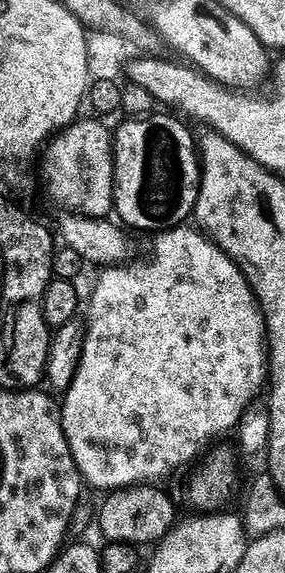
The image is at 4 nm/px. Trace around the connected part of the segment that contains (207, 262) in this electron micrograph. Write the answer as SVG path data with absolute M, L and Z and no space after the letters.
M172 227L160 234L155 245L155 261L151 261L148 265L137 265L135 267L107 267L102 270L103 278L99 281L99 286L95 289L95 294L91 297L91 331L85 335L85 342L83 344L83 358L79 361L79 370L73 379L73 383L66 389L64 401L61 401L61 420L63 422L63 430L67 436L67 442L71 448L73 459L77 463L80 473L83 474L84 482L88 486L96 485L97 488L103 489L102 491L114 491L117 489L130 489L133 485L142 485L144 483L159 483L162 477L167 477L170 473L175 473L178 469L183 469L199 452L202 454L208 448L207 444L210 443L214 437L219 437L222 433L238 430L239 423L242 421L243 416L247 414L248 409L256 404L255 396L259 392L264 392L265 382L269 377L268 361L269 353L265 348L267 345L267 323L263 320L263 314L255 300L255 293L251 290L251 284L247 281L247 276L243 274L243 270L211 240L210 237L204 235L198 228L183 229L184 227Z

